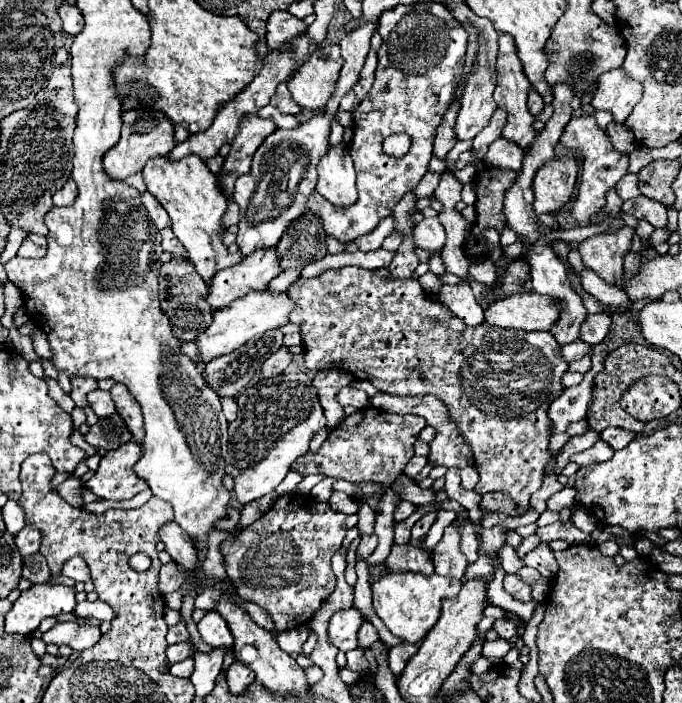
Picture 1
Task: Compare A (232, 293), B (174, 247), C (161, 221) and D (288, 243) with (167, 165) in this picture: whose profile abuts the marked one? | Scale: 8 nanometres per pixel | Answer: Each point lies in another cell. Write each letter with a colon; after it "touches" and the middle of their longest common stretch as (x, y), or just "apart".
A: touches (225, 268)
B: touches (179, 241)
C: touches (161, 205)
D: apart

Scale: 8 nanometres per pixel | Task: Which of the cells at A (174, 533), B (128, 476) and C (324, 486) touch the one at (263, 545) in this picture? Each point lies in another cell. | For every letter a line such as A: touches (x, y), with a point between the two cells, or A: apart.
A: apart
B: apart
C: touches (318, 500)

